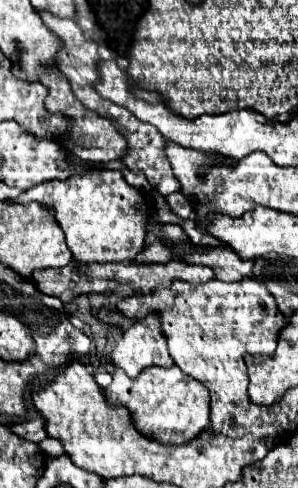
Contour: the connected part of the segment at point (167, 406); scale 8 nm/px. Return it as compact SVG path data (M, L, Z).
M178 366L144 368L138 378L128 378L122 368L116 368L112 384L106 388L106 398L114 404L124 404L134 414L134 424L146 436L154 436L164 444L184 444L198 436L210 422L210 392L192 376L186 376Z

